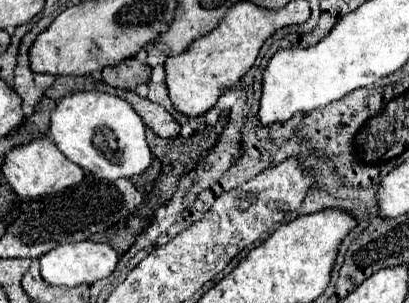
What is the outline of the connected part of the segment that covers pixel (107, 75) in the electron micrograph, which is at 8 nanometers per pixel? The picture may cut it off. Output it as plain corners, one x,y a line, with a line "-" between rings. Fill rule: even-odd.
129,58
121,62
119,66
109,66
101,72
103,82
113,88
127,88
133,90
139,84
149,84
151,80
151,68
147,64
137,62
135,58

